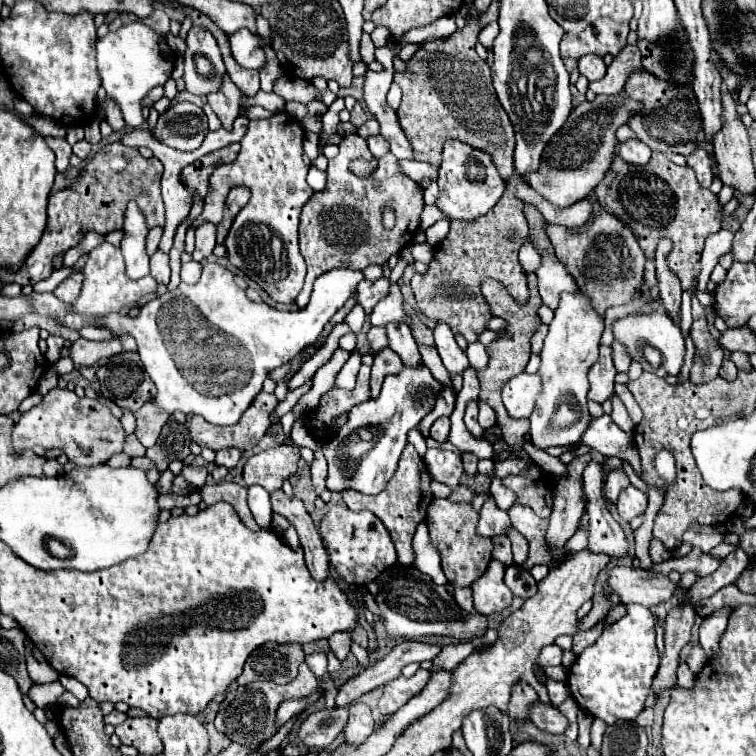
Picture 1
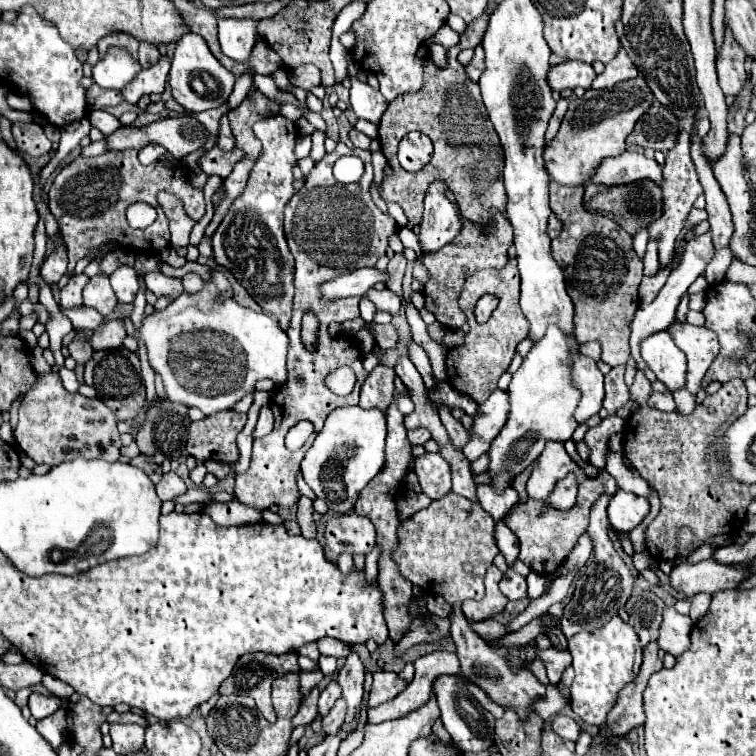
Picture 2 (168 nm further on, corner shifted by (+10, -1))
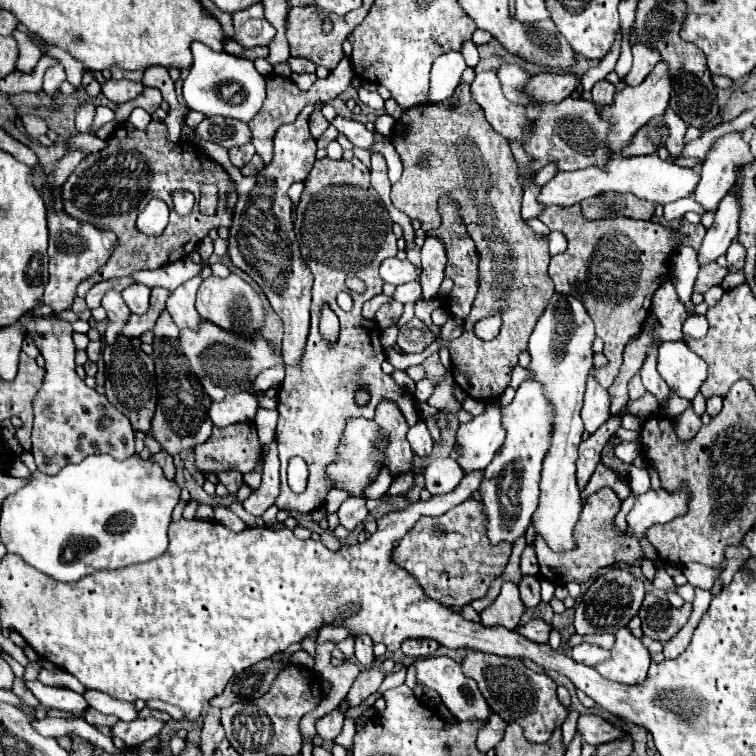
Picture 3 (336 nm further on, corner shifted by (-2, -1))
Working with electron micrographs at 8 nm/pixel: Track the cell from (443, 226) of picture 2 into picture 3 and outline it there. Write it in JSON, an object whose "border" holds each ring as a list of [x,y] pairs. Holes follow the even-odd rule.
{"border":[[[426,237],[426,243],[422,247],[422,295],[424,299],[434,299],[438,293],[438,287],[444,279],[444,267],[446,267],[446,247],[440,237]]]}

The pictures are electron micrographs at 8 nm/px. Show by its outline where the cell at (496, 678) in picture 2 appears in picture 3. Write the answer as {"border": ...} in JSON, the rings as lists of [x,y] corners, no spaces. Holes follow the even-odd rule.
{"border":[[[468,649],[462,661],[462,669],[478,683],[490,709],[494,709],[506,721],[518,721],[524,727],[524,735],[532,743],[548,741],[552,731],[560,727],[568,715],[568,711],[560,705],[556,697],[556,683],[544,673],[530,671],[520,659]]]}

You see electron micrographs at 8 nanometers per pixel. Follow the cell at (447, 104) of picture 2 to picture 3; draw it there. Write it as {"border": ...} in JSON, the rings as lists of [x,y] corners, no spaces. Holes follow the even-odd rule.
{"border":[[[460,83],[454,91],[454,97],[458,97],[456,105],[452,105],[450,99],[442,103],[414,105],[406,109],[402,117],[394,123],[390,141],[402,159],[404,173],[400,181],[392,185],[390,197],[392,197],[394,207],[406,213],[410,219],[420,221],[424,231],[432,231],[440,227],[440,213],[438,213],[436,201],[442,193],[450,193],[458,201],[464,213],[468,233],[476,241],[476,249],[480,253],[480,289],[474,299],[472,311],[468,319],[464,321],[464,333],[450,343],[452,375],[466,395],[472,395],[480,401],[496,401],[504,393],[504,389],[510,385],[510,375],[512,375],[512,369],[518,365],[518,355],[526,349],[528,337],[540,313],[544,311],[544,305],[548,305],[548,297],[552,297],[554,293],[552,279],[548,277],[550,253],[548,253],[546,237],[536,235],[520,215],[522,185],[518,181],[518,169],[510,151],[510,143],[500,133],[496,133],[492,125],[488,125],[484,111],[472,97],[470,83]],[[422,153],[430,153],[430,159],[424,165],[418,165],[418,157]],[[496,311],[502,311],[500,335],[492,341],[478,339],[474,335],[476,321],[480,321],[482,317],[490,317]]]}

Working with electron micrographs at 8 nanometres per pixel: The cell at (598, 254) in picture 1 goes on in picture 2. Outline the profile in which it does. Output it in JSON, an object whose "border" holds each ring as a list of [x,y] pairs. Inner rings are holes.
{"border":[[[550,181],[548,189],[550,189],[550,209],[562,221],[560,235],[556,239],[552,239],[552,257],[556,259],[560,269],[564,271],[566,291],[572,297],[574,307],[576,307],[576,315],[574,315],[576,339],[580,343],[598,341],[602,345],[600,359],[604,363],[608,363],[610,367],[628,363],[628,359],[630,359],[630,345],[628,345],[630,323],[632,323],[632,317],[634,317],[634,313],[640,305],[638,285],[644,277],[642,275],[642,261],[632,247],[632,235],[626,233],[616,221],[612,221],[604,215],[584,211],[584,207],[582,207],[582,187],[572,189],[568,185],[556,185],[554,181]]]}

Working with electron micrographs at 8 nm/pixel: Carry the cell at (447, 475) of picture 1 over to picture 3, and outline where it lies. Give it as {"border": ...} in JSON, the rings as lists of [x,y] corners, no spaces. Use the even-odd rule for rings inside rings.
{"border":[[[440,457],[434,459],[426,469],[424,469],[424,479],[426,479],[426,489],[432,495],[444,495],[450,493],[464,477],[462,467],[450,459],[450,457]]]}

